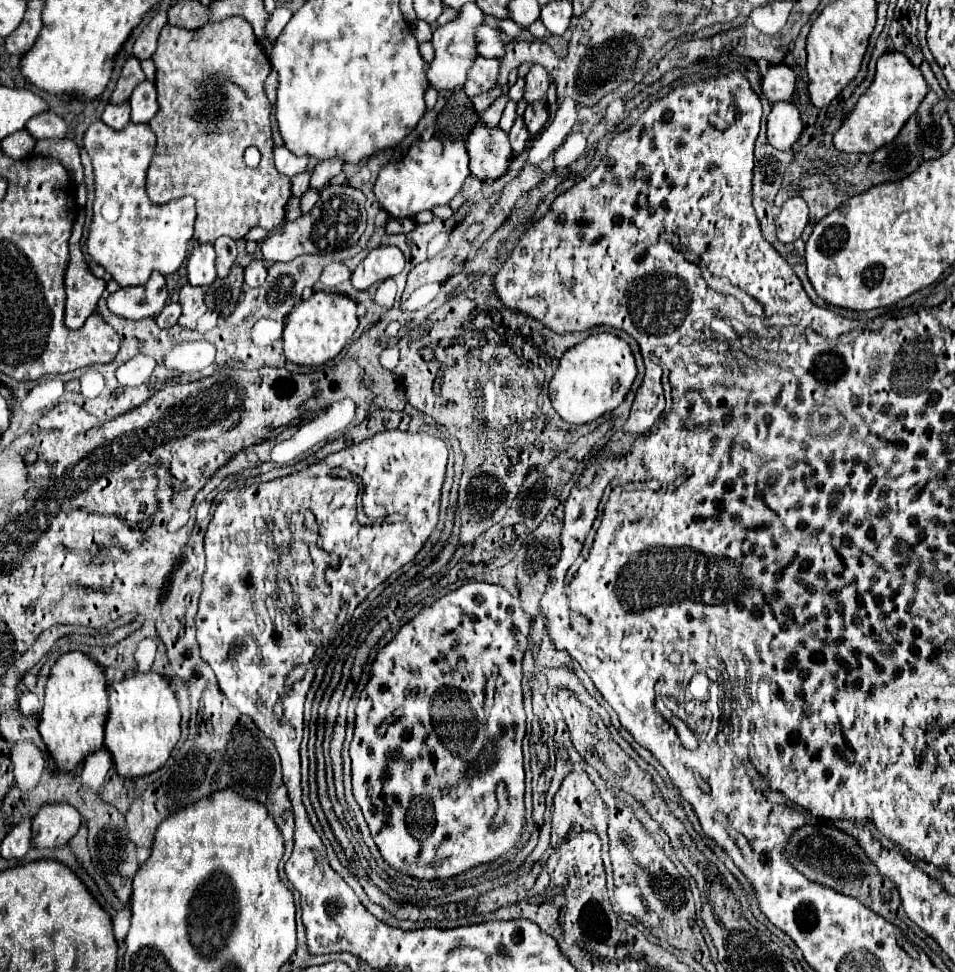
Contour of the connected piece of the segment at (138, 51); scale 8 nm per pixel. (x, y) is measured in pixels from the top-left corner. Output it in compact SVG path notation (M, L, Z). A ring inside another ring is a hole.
M158 12L158 14L148 22L148 26L140 32L140 36L138 36L136 42L134 42L134 56L136 56L138 60L146 60L146 58L150 58L150 56L154 54L158 34L160 34L160 30L164 28L166 22L168 22L166 12Z

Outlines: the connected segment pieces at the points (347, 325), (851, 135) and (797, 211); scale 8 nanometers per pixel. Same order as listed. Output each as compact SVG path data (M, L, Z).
M314 292L308 300L302 300L286 318L284 326L284 354L290 362L316 368L334 358L350 340L358 328L356 302L344 294Z
M902 52L882 54L876 62L876 74L872 84L860 96L854 110L846 116L840 130L834 134L834 146L840 152L872 154L874 150L896 138L904 122L918 110L926 92L928 92L928 84L922 72Z
M790 198L780 208L776 216L776 238L780 242L794 242L800 238L804 226L808 224L808 206L802 198Z

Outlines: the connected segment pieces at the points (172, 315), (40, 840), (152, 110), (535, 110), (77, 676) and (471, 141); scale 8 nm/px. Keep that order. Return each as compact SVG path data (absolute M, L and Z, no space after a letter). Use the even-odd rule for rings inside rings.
M168 302L168 306L164 306L164 310L160 310L160 314L156 316L156 324L160 328L170 328L170 326L178 324L178 318L180 318L180 304Z
M66 802L44 804L32 818L32 846L58 848L70 842L80 828L80 814Z
M144 80L140 86L130 96L130 106L132 106L132 122L150 122L154 114L158 112L158 102L156 102L156 86L150 80Z
M534 102L524 112L524 122L526 122L526 128L532 136L536 136L542 130L546 120L548 120L548 110L546 110L544 102Z
M68 652L54 664L46 684L38 730L58 770L74 770L88 754L102 748L104 722L108 716L106 688L104 668L82 652Z
M482 120L472 126L466 138L466 150L470 154L470 172L480 180L500 178L514 156L508 134L500 126L486 126Z

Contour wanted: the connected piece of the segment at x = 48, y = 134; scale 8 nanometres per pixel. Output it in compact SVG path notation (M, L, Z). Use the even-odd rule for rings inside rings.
M38 114L36 118L30 118L26 124L28 134L40 136L40 138L64 138L66 136L66 124L56 114Z

